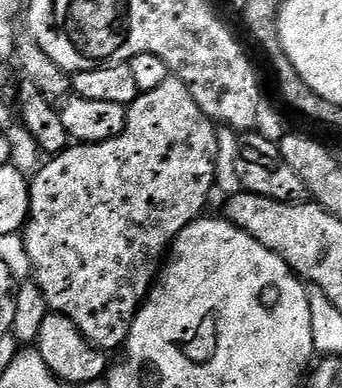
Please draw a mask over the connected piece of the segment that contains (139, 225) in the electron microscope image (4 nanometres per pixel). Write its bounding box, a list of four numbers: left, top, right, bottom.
[23,76,218,351]

